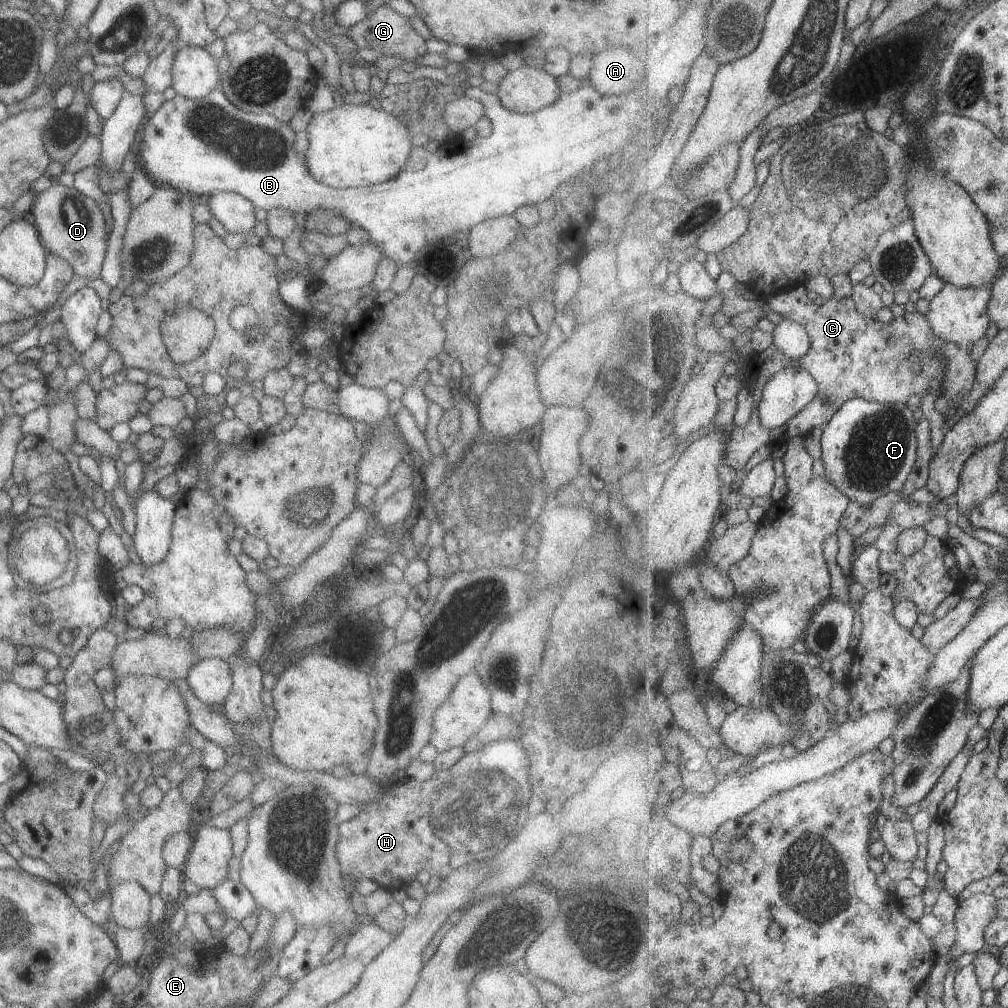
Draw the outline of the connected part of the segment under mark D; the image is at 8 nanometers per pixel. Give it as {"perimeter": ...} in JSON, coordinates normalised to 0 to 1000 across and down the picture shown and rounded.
{"perimeter":[[[51,183],[46,188],[34,192],[30,202],[33,222],[41,243],[49,252],[59,254],[68,262],[70,270],[82,277],[97,276],[105,250],[104,221],[94,198],[77,195],[72,187]]]}

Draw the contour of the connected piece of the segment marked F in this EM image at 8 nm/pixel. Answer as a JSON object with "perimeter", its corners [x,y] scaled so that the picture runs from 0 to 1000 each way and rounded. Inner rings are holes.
{"perimeter":[[[843,396],[818,423],[815,456],[819,476],[834,484],[845,498],[866,500],[884,488],[894,488],[911,456],[911,420],[900,401],[875,401]]]}

